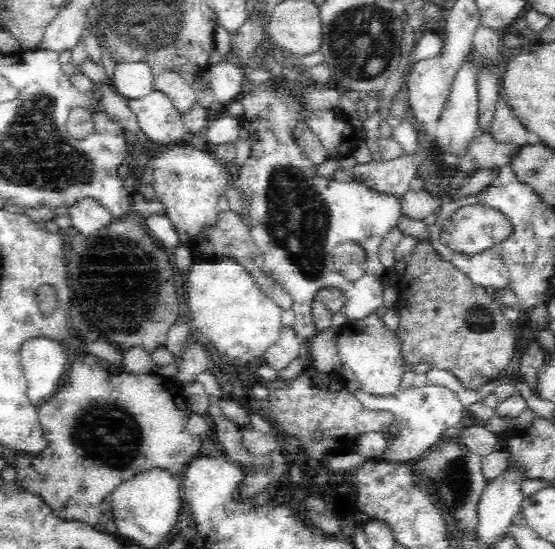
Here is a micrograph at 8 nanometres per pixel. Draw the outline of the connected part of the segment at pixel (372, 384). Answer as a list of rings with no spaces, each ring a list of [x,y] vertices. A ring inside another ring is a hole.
[[[376,312],[368,314],[362,320],[344,324],[336,332],[336,348],[342,368],[354,372],[354,376],[362,384],[362,390],[376,398],[394,396],[396,390],[402,388],[402,378],[406,378],[406,372],[412,370],[410,364],[406,364],[406,356],[402,352],[402,340],[398,338],[398,332],[386,330],[384,318],[380,318],[380,314]]]

